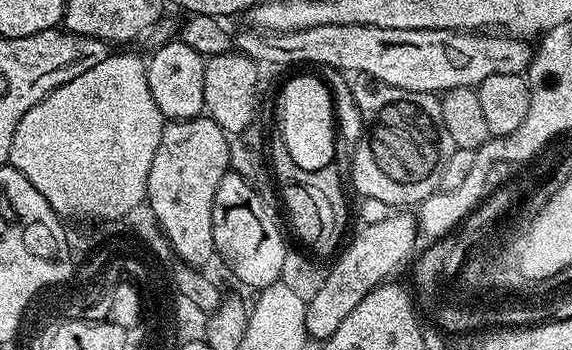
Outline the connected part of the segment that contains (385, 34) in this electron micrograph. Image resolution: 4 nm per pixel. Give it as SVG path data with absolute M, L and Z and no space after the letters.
M314 25L312 29L298 29L297 31L236 31L234 35L234 47L241 55L249 55L255 59L257 64L277 63L280 67L288 67L291 63L314 63L317 68L322 66L333 66L334 69L343 73L355 73L356 75L369 75L380 83L394 85L398 89L410 89L410 93L445 93L459 87L477 88L486 77L494 77L498 73L514 73L519 75L527 72L529 63L533 57L533 48L527 47L525 40L520 37L513 37L507 33L481 33L478 31L451 31L450 29L390 29L389 27L371 27L370 25Z

